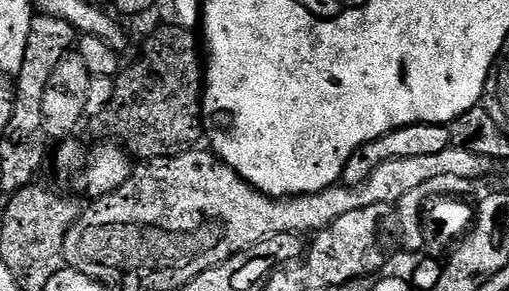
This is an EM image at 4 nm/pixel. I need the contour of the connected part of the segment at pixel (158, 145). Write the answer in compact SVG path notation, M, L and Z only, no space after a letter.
M162 25L159 28L159 31L154 31L147 37L142 52L134 59L134 64L131 67L123 66L117 74L112 101L105 113L105 118L110 119L110 127L119 135L117 138L124 144L125 150L138 161L171 159L195 150L201 144L198 142L203 142L204 139L204 51L200 46L199 36L197 39L195 32L188 27Z

